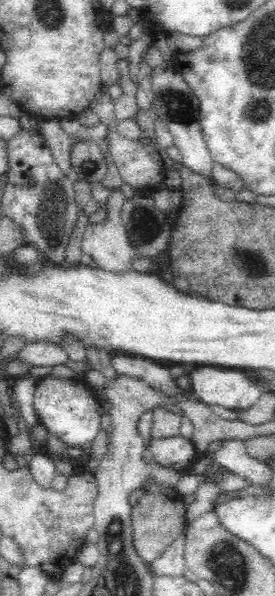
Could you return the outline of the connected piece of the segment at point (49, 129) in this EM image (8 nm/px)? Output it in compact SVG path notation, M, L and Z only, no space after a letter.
M38 119L38 127L41 134L45 135L47 139L47 145L51 147L53 151L53 157L57 164L63 169L69 176L74 177L72 170L71 158L73 156L73 148L81 142L91 142L91 136L89 138L83 138L81 134L70 134L60 119Z

